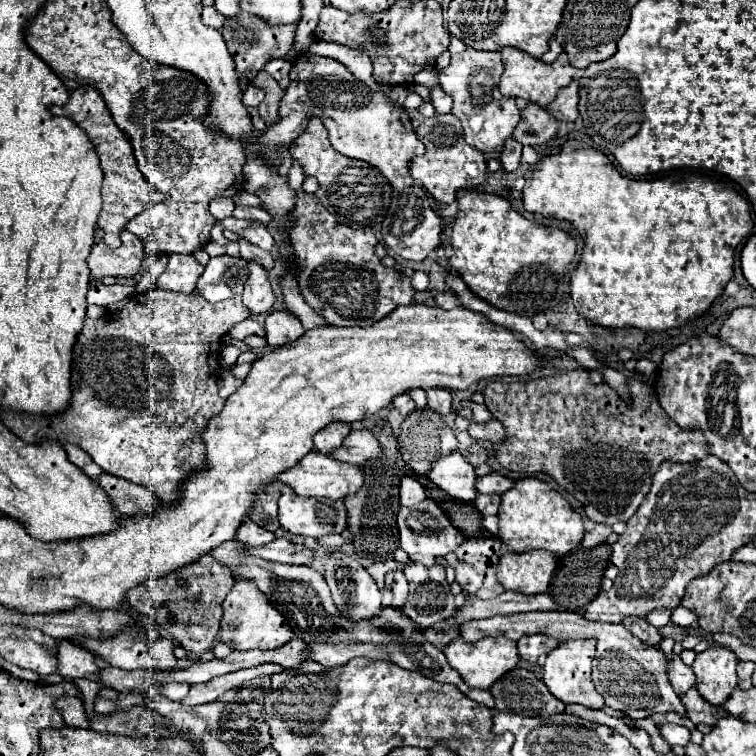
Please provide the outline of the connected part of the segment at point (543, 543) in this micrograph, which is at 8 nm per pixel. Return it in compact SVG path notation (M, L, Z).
M521 478L511 490L501 496L499 506L499 538L513 552L523 550L547 550L557 556L563 556L571 550L577 550L583 542L585 528L583 516L577 514L571 504L553 490L545 480L539 478Z

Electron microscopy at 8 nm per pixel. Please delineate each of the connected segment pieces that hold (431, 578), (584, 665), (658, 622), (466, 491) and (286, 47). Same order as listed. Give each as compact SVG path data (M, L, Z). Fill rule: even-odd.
M415 564L407 568L413 570L405 570L405 576L409 580L409 596L403 606L403 612L409 614L419 626L431 626L439 620L455 618L457 606L445 580L445 568L427 568ZM415 568L423 568L423 572Z
M595 638L563 640L547 654L545 664L543 664L543 682L547 684L549 692L555 698L559 698L561 702L569 702L569 704L583 704L587 708L603 706L603 698L597 694L595 684L591 680L591 660L595 658L595 648L597 648Z
M659 608L659 610L651 610L651 612L647 614L645 620L647 620L649 624L661 628L661 626L669 624L669 620L671 620L671 612L673 612L673 610L675 610L675 608Z
M461 452L449 454L447 458L435 460L435 466L429 474L429 478L445 490L449 496L463 500L463 502L473 502L477 498L477 474L475 468L463 458Z
M239 12L239 18L227 18L227 24L223 28L223 38L235 60L235 70L239 74L241 86L251 84L251 80L247 78L247 70L255 76L269 60L285 58L289 54L295 40L295 28L297 26L275 26L275 30L271 30L271 26L263 26L259 18L253 18L253 14L247 12Z

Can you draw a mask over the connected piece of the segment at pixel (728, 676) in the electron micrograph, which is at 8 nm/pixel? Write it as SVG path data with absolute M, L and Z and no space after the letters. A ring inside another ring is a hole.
M723 646L699 652L691 668L697 676L701 696L715 706L721 706L731 690L737 688L737 656Z

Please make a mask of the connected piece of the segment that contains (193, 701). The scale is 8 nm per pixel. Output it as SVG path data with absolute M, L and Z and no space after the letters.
M259 664L259 666L253 666L253 668L245 668L245 670L237 670L237 672L231 672L231 674L223 674L223 676L217 676L209 682L203 682L203 684L195 684L191 686L189 694L181 700L181 704L185 706L197 706L197 704L205 704L205 702L213 702L217 700L219 696L223 696L227 690L231 688L239 688L241 684L253 680L253 678L259 678L259 676L271 676L271 674L277 674L285 670L281 664Z

